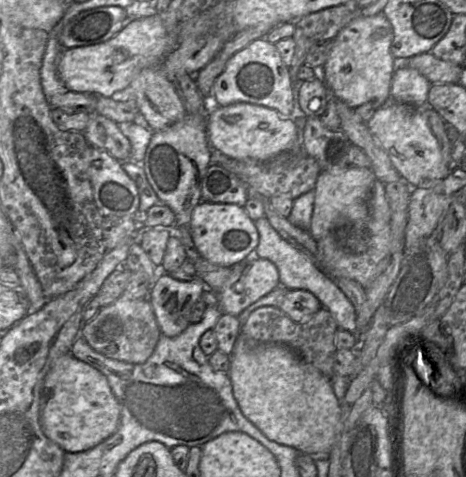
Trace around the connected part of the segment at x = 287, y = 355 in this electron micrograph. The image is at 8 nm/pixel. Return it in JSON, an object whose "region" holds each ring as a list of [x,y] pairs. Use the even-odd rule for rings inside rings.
{"region":[[[240,333],[230,354],[228,374],[233,395],[242,413],[270,440],[294,447],[305,454],[316,454],[329,453],[340,437],[340,401],[333,392],[330,379],[304,361],[291,347],[282,343],[258,342]]]}

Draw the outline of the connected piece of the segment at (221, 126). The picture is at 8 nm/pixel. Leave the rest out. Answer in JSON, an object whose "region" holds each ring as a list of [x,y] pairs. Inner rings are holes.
{"region":[[[237,102],[227,106],[214,106],[207,115],[208,140],[213,150],[231,159],[253,159],[267,161],[285,151],[290,151],[300,143],[300,132],[290,118],[284,118],[277,111],[250,104]]]}

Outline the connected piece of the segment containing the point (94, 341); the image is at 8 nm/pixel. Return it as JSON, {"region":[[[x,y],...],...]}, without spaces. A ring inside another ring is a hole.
{"region":[[[120,296],[114,303],[100,308],[96,316],[82,325],[80,336],[96,352],[118,361],[142,364],[152,355],[161,331],[151,303],[146,299]]]}

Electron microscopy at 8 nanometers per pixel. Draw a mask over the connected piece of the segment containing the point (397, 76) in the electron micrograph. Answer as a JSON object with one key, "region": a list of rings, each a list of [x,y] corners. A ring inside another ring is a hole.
{"region":[[[396,67],[391,81],[390,99],[393,102],[425,107],[431,85],[416,69]]]}

